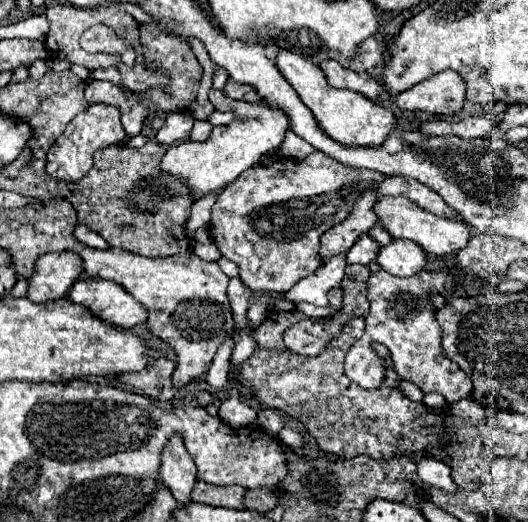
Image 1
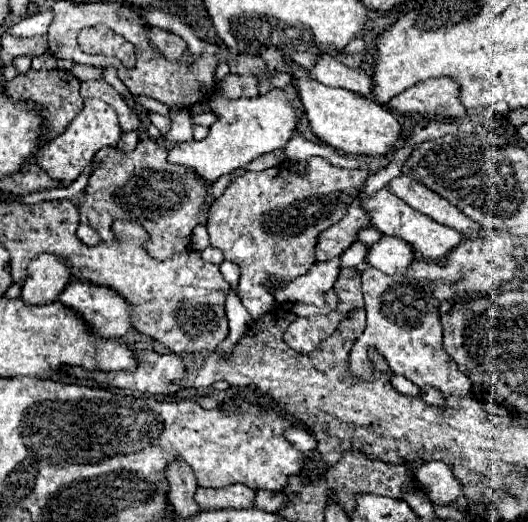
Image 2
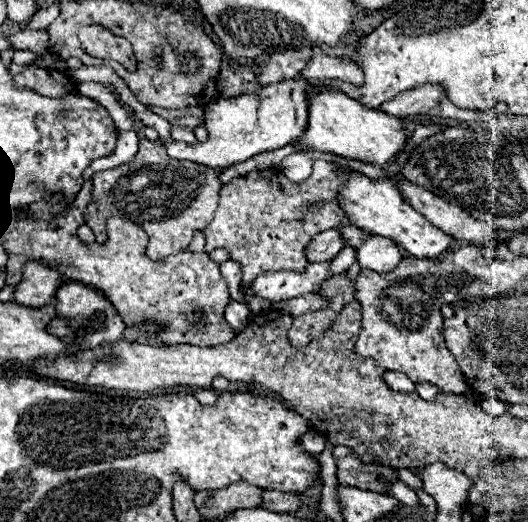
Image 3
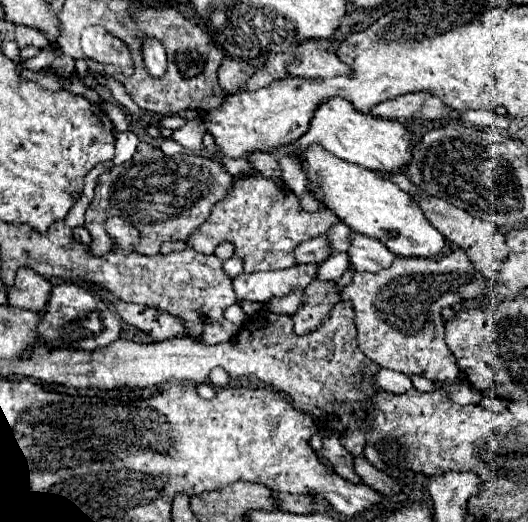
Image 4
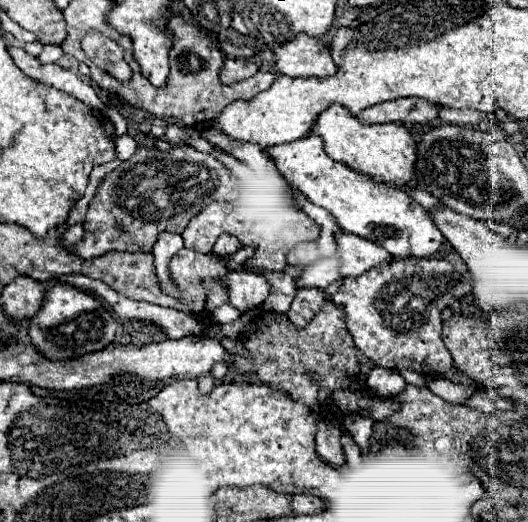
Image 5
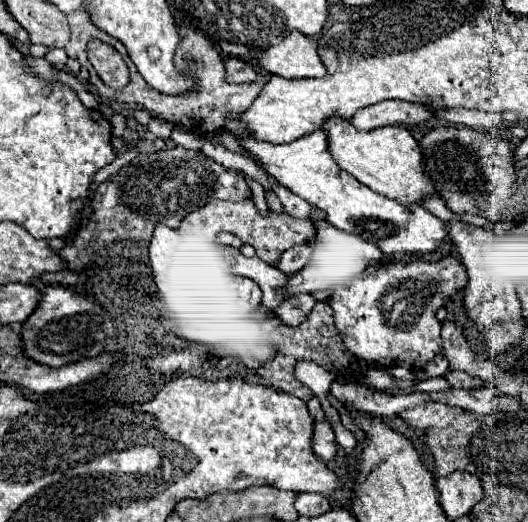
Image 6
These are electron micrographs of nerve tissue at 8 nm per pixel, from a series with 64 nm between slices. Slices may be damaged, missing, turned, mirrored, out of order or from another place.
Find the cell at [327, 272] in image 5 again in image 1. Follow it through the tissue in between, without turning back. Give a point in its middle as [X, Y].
[364, 253]

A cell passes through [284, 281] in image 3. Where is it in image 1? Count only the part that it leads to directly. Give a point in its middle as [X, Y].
[314, 290]

